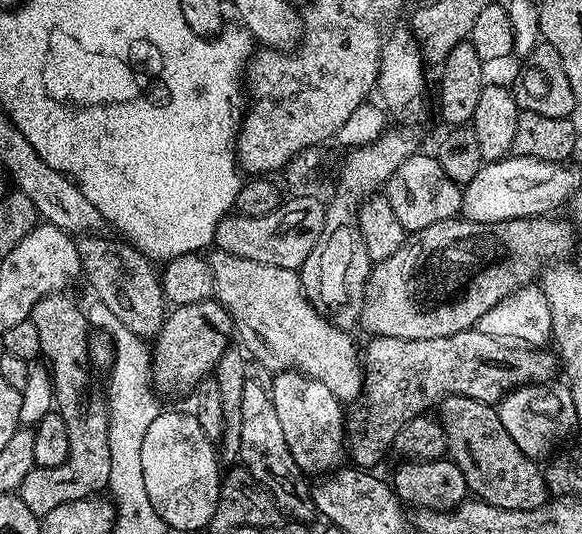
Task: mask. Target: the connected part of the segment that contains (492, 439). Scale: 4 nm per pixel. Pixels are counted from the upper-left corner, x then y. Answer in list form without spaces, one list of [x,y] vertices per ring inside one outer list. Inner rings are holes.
[[[444,396],[437,408],[437,416],[447,435],[447,451],[449,459],[465,474],[468,489],[478,499],[495,507],[511,511],[525,511],[539,508],[549,499],[547,477],[541,471],[540,465],[534,459],[521,452],[520,447],[509,436],[502,425],[498,411],[485,402],[477,402],[477,398],[464,396]]]

